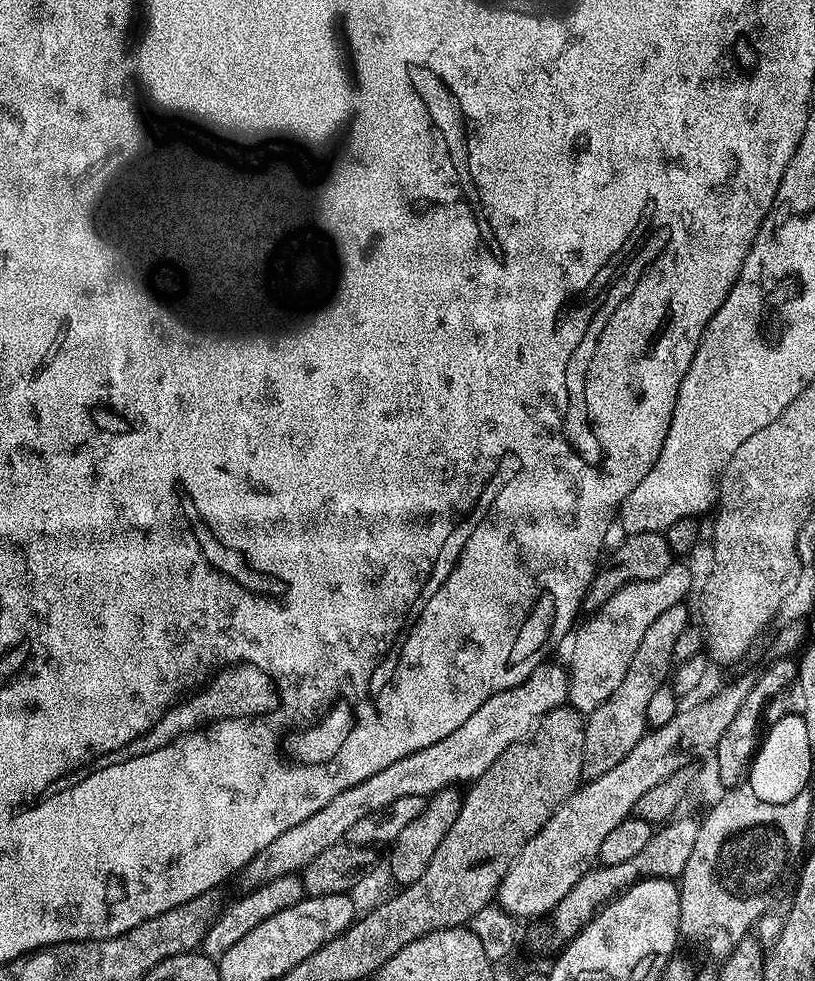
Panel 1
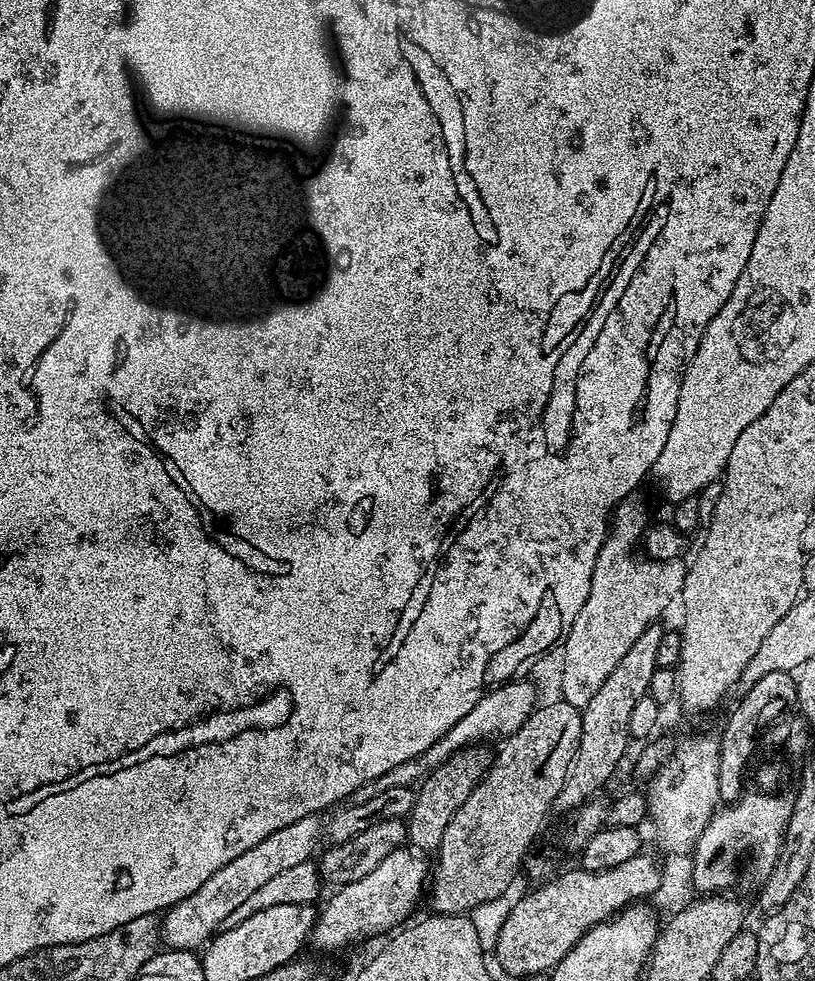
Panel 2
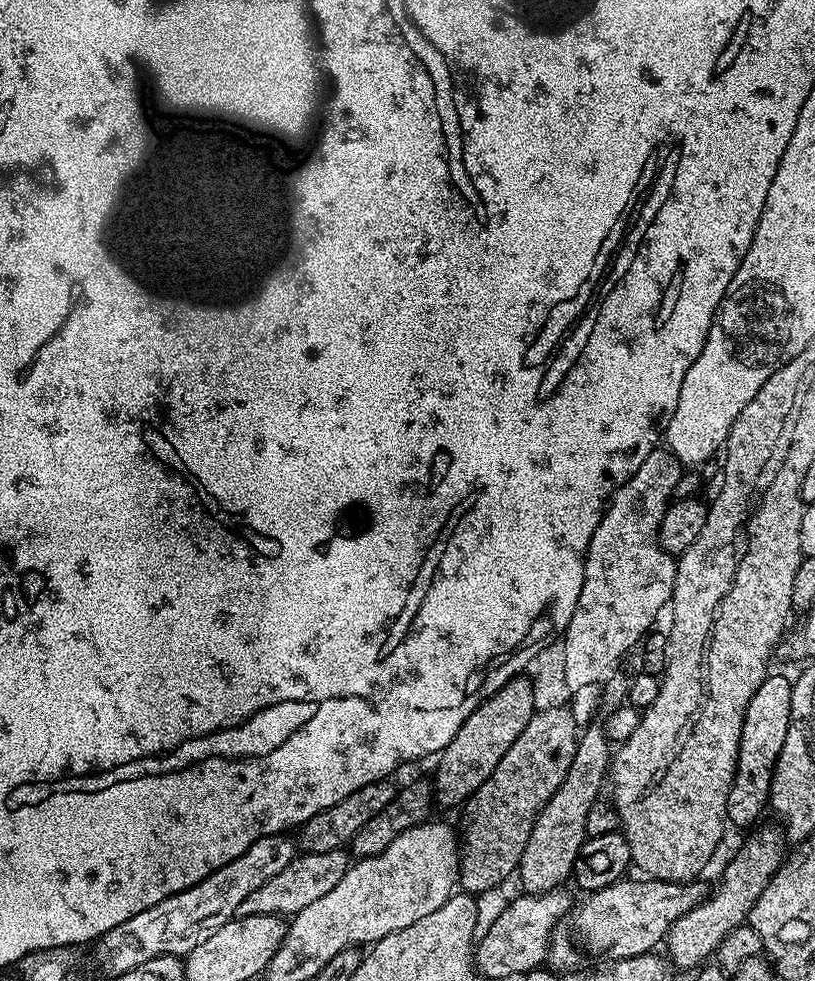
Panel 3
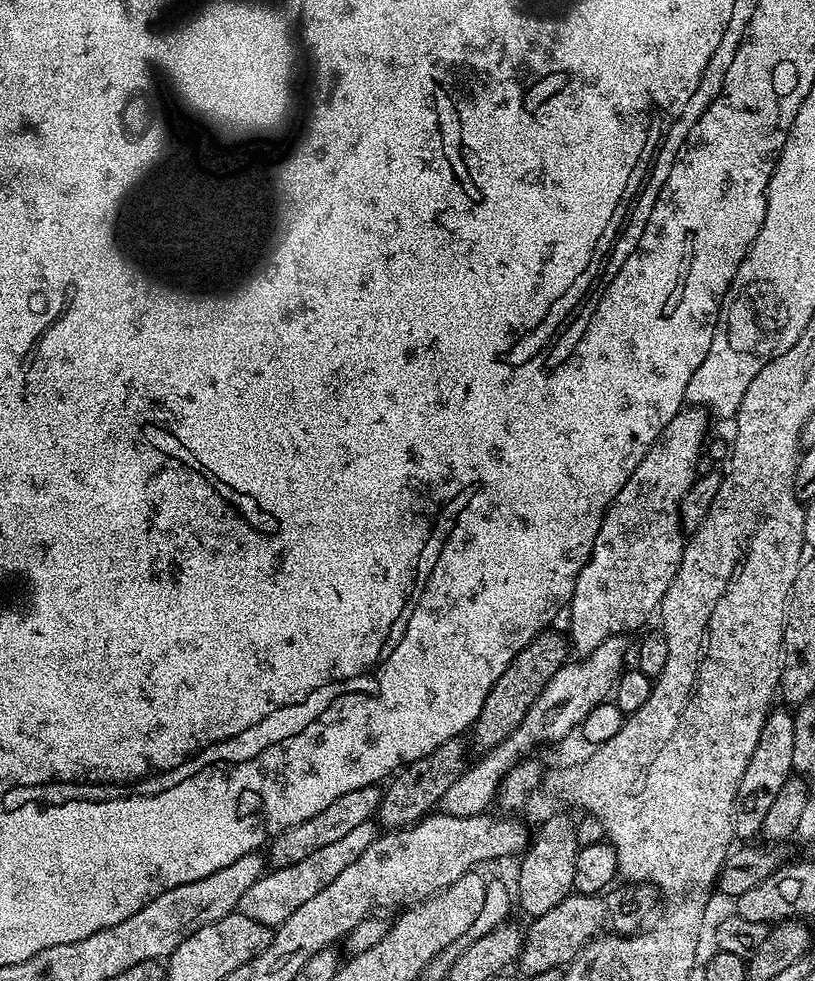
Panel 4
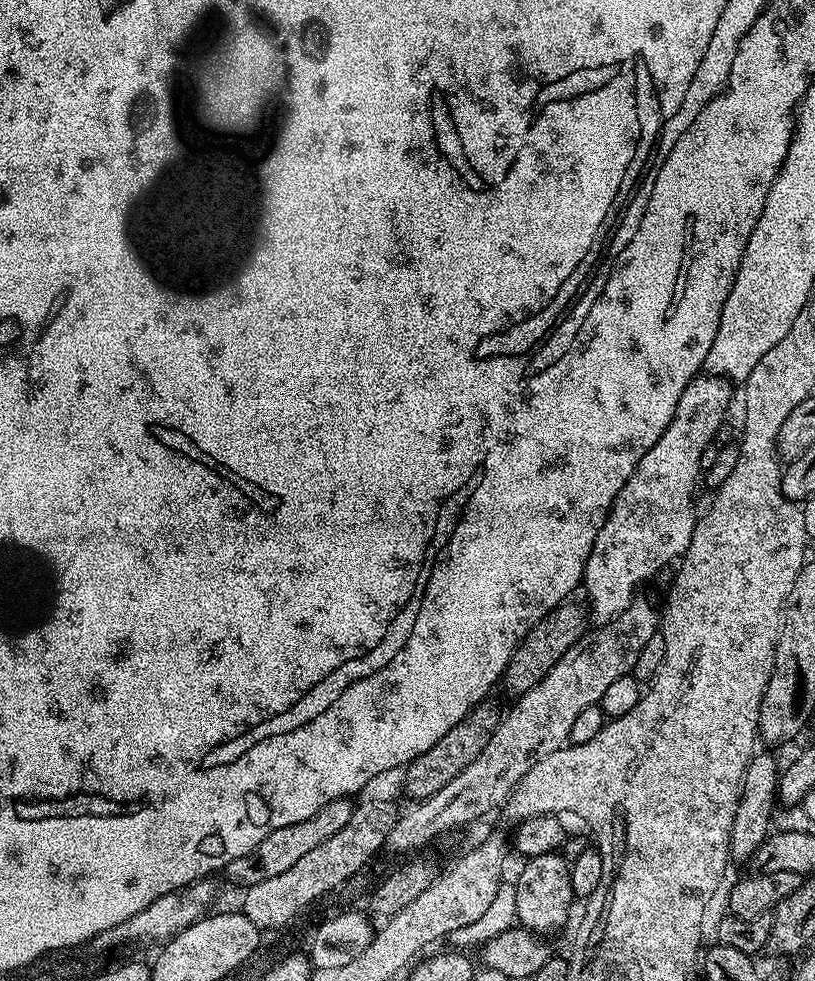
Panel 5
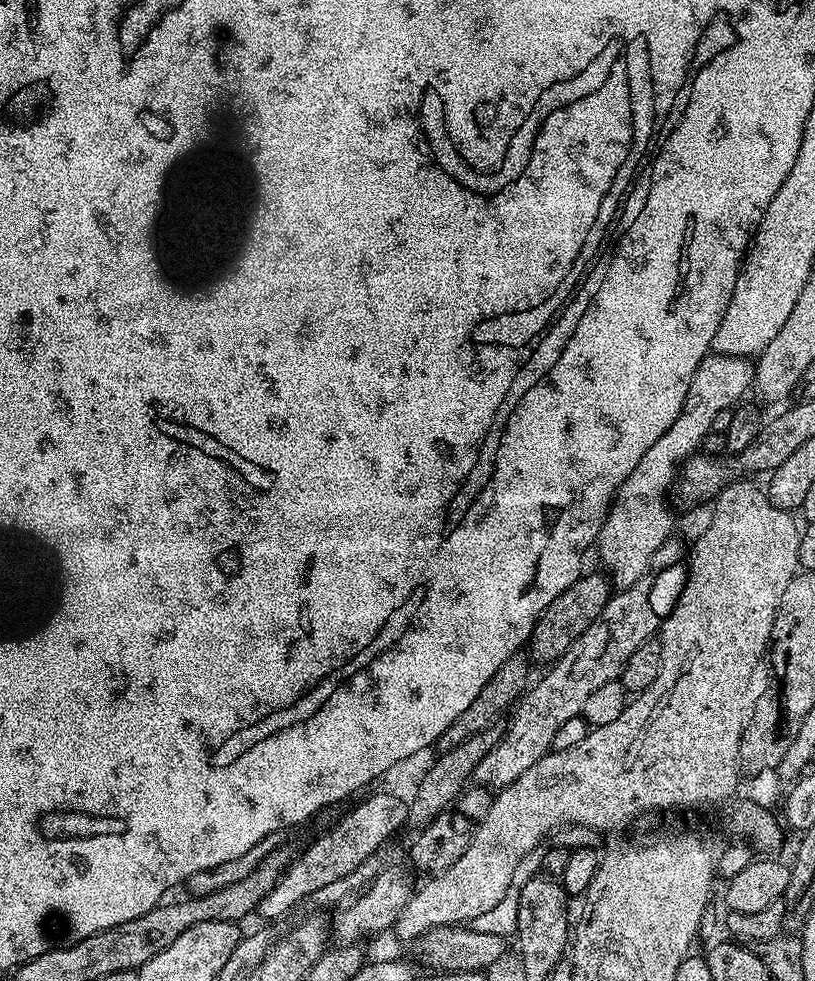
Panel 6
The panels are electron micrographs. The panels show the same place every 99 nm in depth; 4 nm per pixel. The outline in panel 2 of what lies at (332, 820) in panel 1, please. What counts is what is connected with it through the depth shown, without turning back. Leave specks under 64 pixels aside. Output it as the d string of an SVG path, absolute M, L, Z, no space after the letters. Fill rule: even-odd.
M528 678L519 680L499 685L485 692L484 697L474 706L474 710L470 710L470 714L466 714L466 718L459 720L445 736L438 738L438 742L434 742L434 746L430 746L416 759L402 762L402 766L394 766L394 770L382 774L382 778L362 786L358 793L359 799L369 800L371 796L377 796L382 790L407 788L415 785L417 781L426 777L432 769L439 767L456 752L469 746L479 745L479 740L488 740L491 736L500 736L499 738L513 736L528 721L528 715L535 712L538 707L535 685ZM319 815L298 818L298 822L282 826L282 830L274 830L270 838L262 838L258 846L250 846L246 854L238 854L234 862L222 866L218 874L206 878L206 882L202 882L200 889L190 894L190 898L182 898L182 902L163 913L163 943L172 950L196 950L207 945L208 941L224 928L227 916L237 906L242 906L242 902L246 902L246 898L250 898L254 890L260 889L268 879L275 878L281 870L291 870L293 866L298 866L298 862L313 859L312 851L315 850L320 836L322 840L320 819Z

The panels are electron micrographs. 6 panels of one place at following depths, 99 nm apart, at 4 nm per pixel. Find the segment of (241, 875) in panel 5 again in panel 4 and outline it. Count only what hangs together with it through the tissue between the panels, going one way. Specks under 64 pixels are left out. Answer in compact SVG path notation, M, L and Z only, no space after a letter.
M375 784L362 786L362 790L350 790L350 794L342 794L342 798L334 798L334 802L330 802L330 806L326 806L326 810L314 814L314 818L310 818L306 822L298 822L298 826L290 826L286 830L282 830L272 837L270 841L270 849L272 848L271 867L285 868L286 866L294 866L294 862L302 862L302 858L310 858L310 854L324 849L325 846L331 846L333 842L340 841L345 834L350 834L350 830L355 830L357 826L369 823L380 811L381 795L381 789Z

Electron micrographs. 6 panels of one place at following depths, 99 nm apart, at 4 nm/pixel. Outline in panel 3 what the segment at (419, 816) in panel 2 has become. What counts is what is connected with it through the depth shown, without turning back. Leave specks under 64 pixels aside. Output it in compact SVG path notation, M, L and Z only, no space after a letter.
M516 675L504 683L498 691L483 701L470 718L462 724L458 734L439 753L432 789L435 803L444 808L459 807L476 792L498 766L515 738L526 728L530 718L537 711L534 702L532 681L529 677Z

